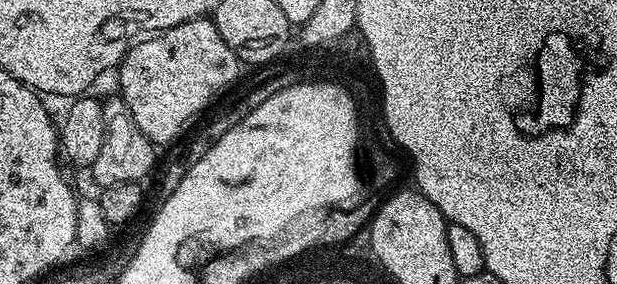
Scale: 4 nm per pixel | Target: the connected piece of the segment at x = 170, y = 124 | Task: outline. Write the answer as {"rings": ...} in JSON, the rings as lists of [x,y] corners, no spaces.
{"rings":[[[197,17],[194,21],[180,23],[171,29],[161,30],[157,35],[147,36],[137,43],[131,44],[117,66],[118,89],[122,102],[132,111],[132,119],[136,119],[136,127],[144,131],[144,135],[156,147],[170,145],[186,129],[186,124],[197,113],[202,113],[210,105],[210,100],[217,93],[222,93],[238,77],[240,62],[238,56],[220,39],[220,31],[216,31],[213,20]]]}

